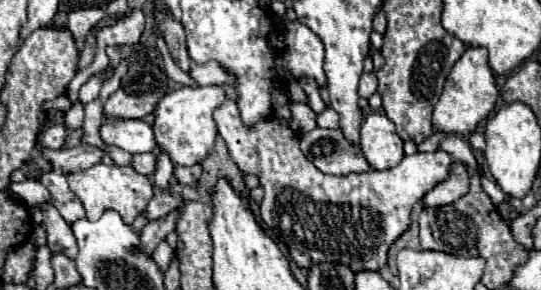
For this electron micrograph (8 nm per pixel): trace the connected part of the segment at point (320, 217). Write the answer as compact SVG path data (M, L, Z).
M231 99L215 111L215 123L241 173L255 175L263 187L261 219L303 269L311 269L317 263L341 263L353 273L385 269L389 247L411 225L413 205L447 179L453 163L453 157L439 149L435 153L403 157L397 167L387 171L371 169L367 173L335 177L321 173L305 159L299 149L299 133L289 123L265 119L257 127L245 127Z

